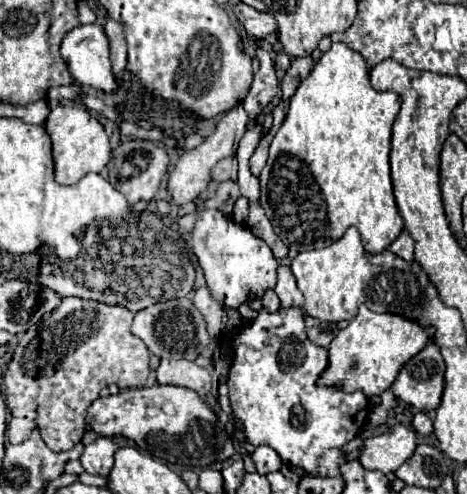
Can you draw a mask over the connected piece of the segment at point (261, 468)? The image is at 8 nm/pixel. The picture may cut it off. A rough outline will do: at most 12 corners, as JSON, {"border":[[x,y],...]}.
{"border":[[259,446],[253,462],[259,474],[277,472],[281,468],[279,454],[273,448]]}

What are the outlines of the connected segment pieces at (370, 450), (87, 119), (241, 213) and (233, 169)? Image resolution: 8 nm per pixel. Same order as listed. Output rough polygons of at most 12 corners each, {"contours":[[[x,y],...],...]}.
{"contours":[[[397,424],[363,440],[365,470],[395,472],[415,452],[415,432]],[[85,108],[45,120],[55,182],[103,172],[109,138]],[[239,198],[233,208],[233,220],[245,222],[249,200]],[[237,158],[221,160],[211,176],[217,182],[237,182]]]}

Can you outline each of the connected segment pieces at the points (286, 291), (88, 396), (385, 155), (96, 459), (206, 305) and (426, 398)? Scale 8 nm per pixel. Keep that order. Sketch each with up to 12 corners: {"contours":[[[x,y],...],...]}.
{"contours":[[[289,266],[277,268],[275,292],[283,308],[303,306]],[[63,298],[3,374],[9,442],[85,434],[111,382],[145,386],[133,312]],[[333,44],[259,176],[289,258],[403,230],[395,92]],[[111,438],[85,446],[85,472],[109,476],[119,446]],[[207,286],[193,288],[191,302],[209,334],[223,334],[227,314]],[[427,344],[399,372],[395,398],[421,412],[443,392],[443,358]]]}

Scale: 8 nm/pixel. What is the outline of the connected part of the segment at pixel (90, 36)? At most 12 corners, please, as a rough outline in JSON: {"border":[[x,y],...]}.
{"border":[[101,24],[73,28],[61,56],[103,94],[119,88]]}

